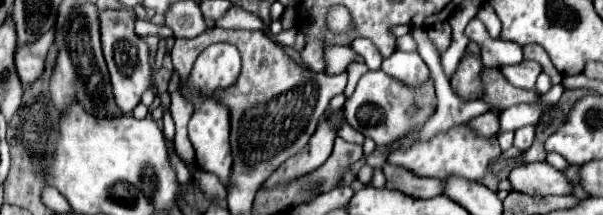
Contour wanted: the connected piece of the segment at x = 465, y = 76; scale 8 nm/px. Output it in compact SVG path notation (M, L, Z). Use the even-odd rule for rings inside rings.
M464 56L460 60L458 70L452 76L452 88L464 100L476 100L476 98L480 98L480 94L482 94L482 84L480 84L480 78L478 78L480 70L482 70L480 58L476 58L476 56Z

